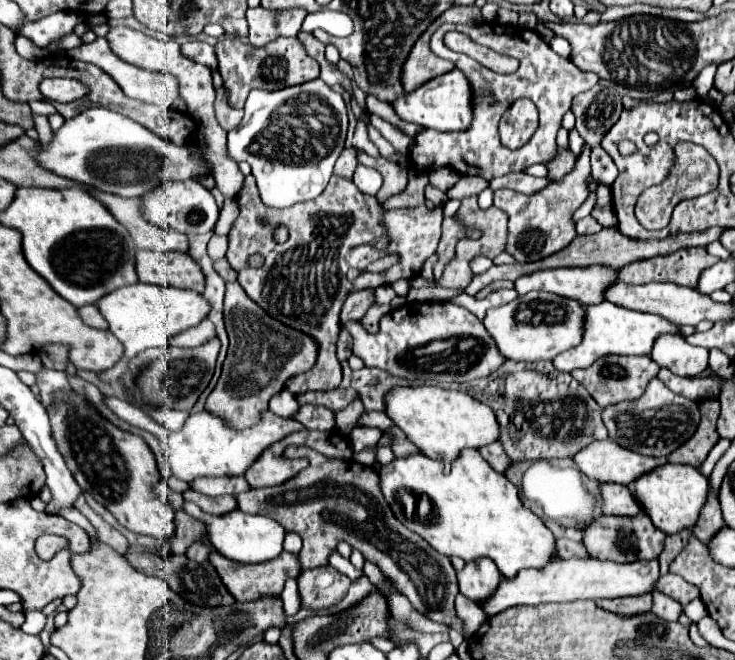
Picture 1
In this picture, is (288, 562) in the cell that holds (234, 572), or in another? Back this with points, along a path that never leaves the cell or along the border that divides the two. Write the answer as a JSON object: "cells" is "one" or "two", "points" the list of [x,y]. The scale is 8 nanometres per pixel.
{"cells":"one","points":[[262,580]]}

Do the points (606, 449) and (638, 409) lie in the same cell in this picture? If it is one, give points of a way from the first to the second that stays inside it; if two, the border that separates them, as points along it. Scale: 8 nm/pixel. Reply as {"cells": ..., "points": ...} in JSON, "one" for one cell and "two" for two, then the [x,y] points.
{"cells":"two","points":[[609,438],[613,439],[618,445],[640,455],[657,458],[667,456]]}

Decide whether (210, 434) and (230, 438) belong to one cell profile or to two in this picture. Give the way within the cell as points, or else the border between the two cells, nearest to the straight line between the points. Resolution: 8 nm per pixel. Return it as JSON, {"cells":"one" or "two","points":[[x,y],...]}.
{"cells":"one","points":[[220,435]]}

